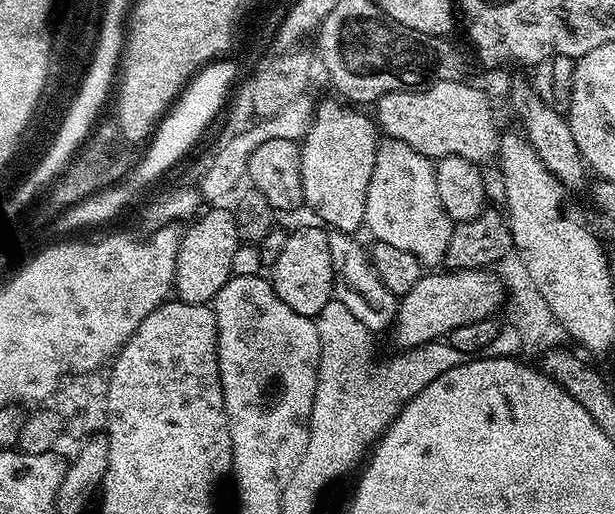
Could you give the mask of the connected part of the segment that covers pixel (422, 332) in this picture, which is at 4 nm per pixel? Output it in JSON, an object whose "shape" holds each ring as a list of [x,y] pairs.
{"shape":[[[449,270],[447,272],[449,275],[432,275],[436,273],[428,273],[425,274],[423,277],[417,281],[414,285],[414,289],[410,289],[400,300],[400,308],[399,303],[398,306],[395,308],[396,311],[396,319],[394,315],[394,327],[396,323],[396,343],[398,345],[397,348],[400,349],[413,349],[413,348],[420,348],[425,344],[435,343],[437,341],[443,340],[445,336],[447,336],[449,331],[453,331],[454,329],[458,329],[462,325],[470,325],[471,323],[480,323],[484,319],[492,319],[495,316],[495,311],[499,309],[500,306],[505,306],[506,303],[506,284],[501,279],[499,274],[493,273],[491,270]]]}

